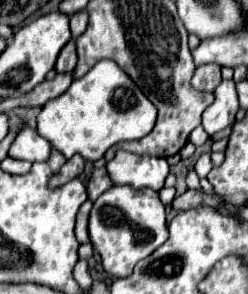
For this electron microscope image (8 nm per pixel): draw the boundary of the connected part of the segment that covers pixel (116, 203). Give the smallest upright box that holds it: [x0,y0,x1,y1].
[88,186,168,278]

